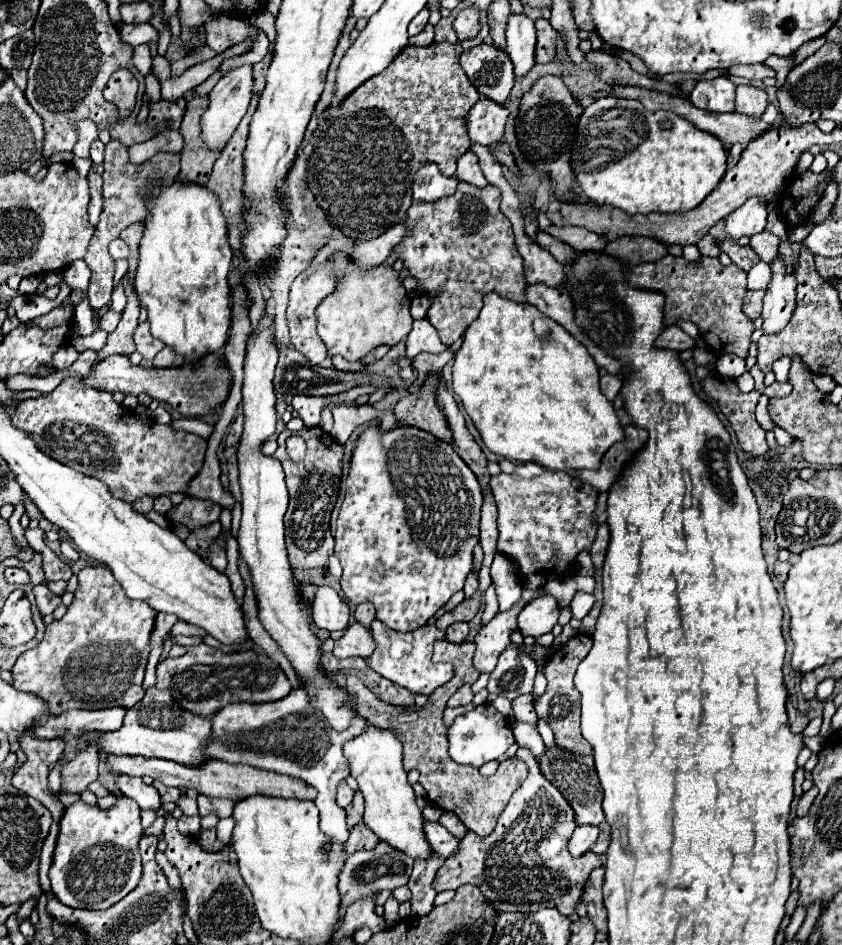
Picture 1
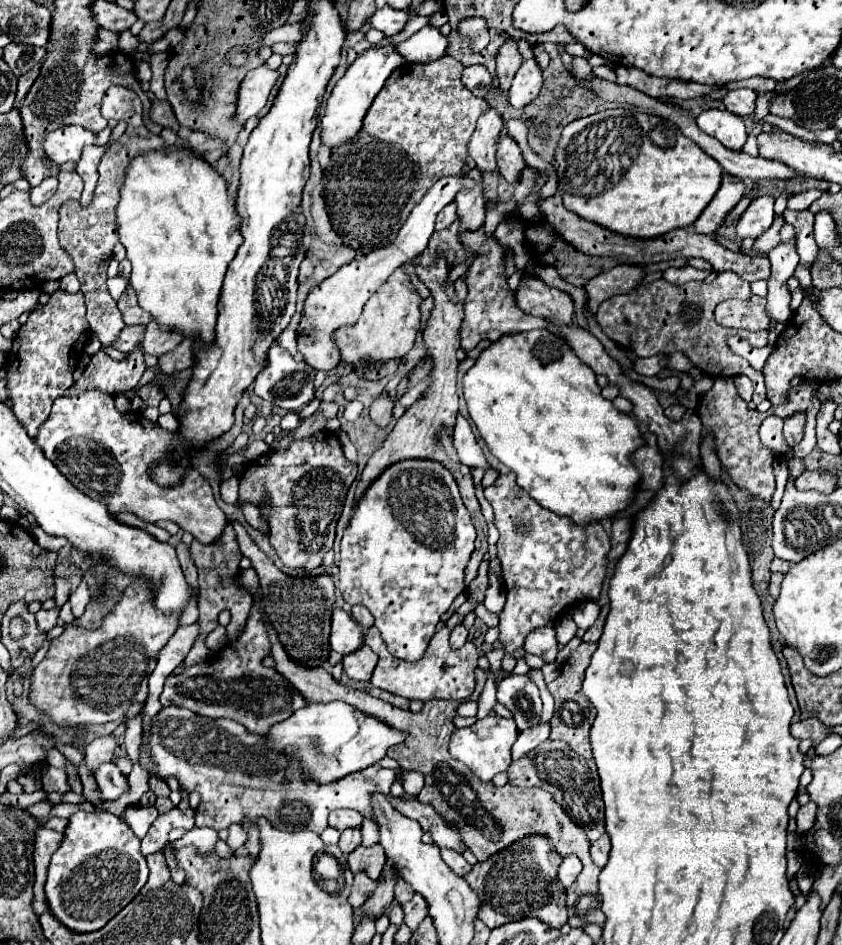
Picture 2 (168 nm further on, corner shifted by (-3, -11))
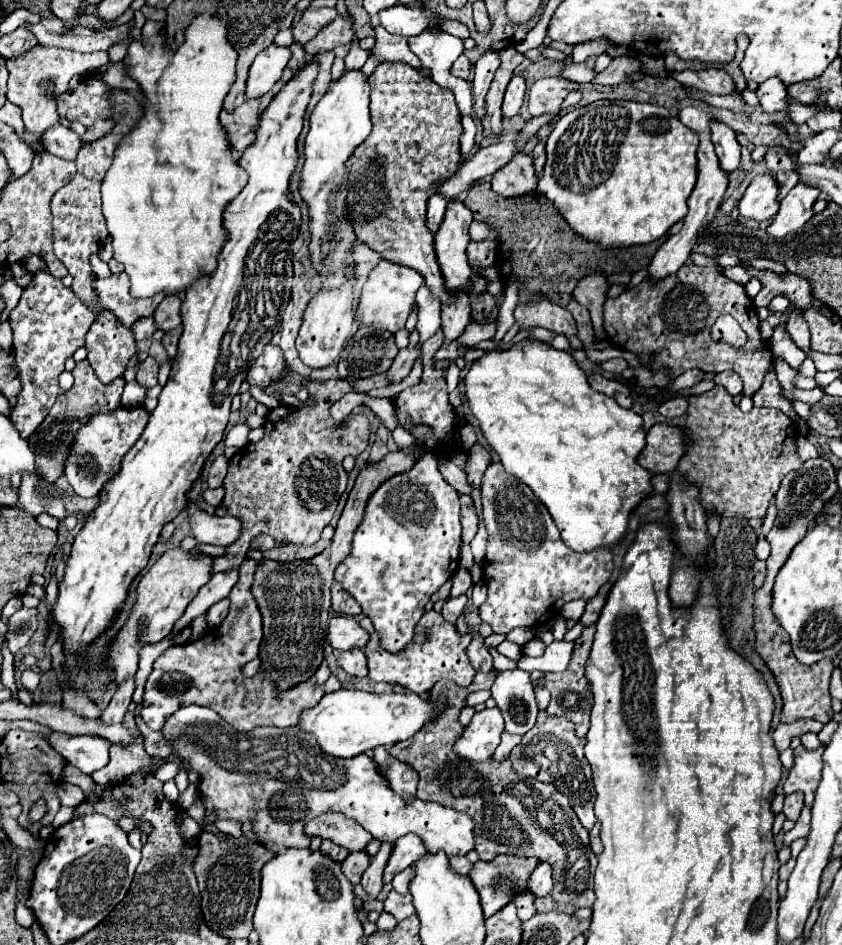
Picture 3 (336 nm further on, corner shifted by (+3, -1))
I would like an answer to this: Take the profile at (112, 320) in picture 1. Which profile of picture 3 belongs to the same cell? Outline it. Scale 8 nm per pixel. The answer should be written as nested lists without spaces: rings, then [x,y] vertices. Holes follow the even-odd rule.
[[[140,317],[140,321],[136,321],[136,325],[132,325],[132,335],[134,335],[136,341],[152,337],[154,331],[156,331],[156,327],[154,327],[152,317]]]

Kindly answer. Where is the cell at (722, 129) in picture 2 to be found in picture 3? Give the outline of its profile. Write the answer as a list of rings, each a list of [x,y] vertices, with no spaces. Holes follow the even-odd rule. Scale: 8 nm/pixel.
[[[716,119],[712,121],[710,131],[712,131],[712,143],[716,147],[722,169],[726,173],[732,173],[740,165],[740,149],[742,149],[740,143],[736,141],[736,131]]]

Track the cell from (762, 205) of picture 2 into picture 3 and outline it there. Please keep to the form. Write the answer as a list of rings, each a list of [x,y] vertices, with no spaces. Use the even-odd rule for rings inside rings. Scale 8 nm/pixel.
[[[758,175],[746,189],[738,209],[740,217],[754,219],[754,221],[766,221],[772,215],[778,213],[778,185],[772,175]]]

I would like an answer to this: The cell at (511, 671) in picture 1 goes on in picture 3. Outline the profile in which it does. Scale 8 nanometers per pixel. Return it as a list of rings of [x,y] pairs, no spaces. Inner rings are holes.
[[[520,669],[502,671],[496,677],[490,691],[496,705],[502,709],[508,733],[524,735],[534,727],[538,705],[536,705],[530,673]]]

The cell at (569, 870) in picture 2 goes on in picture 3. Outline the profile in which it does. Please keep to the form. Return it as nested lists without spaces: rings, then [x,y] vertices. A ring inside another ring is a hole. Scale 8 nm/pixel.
[[[540,863],[530,881],[528,881],[528,889],[532,891],[534,897],[546,897],[552,893],[552,865],[550,863]]]

